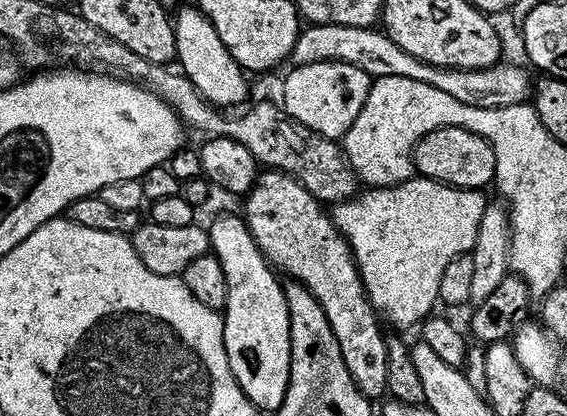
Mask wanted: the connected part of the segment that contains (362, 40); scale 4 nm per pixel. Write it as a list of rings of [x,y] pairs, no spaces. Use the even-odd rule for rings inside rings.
[[[306,24],[298,31],[298,39],[292,48],[289,61],[294,66],[317,62],[343,62],[360,68],[371,79],[384,76],[408,76],[408,80],[424,80],[440,92],[480,108],[500,108],[517,102],[526,102],[532,94],[532,81],[518,66],[499,64],[483,70],[449,70],[446,66],[433,66],[400,48],[386,33],[367,26],[344,26],[342,24]]]

